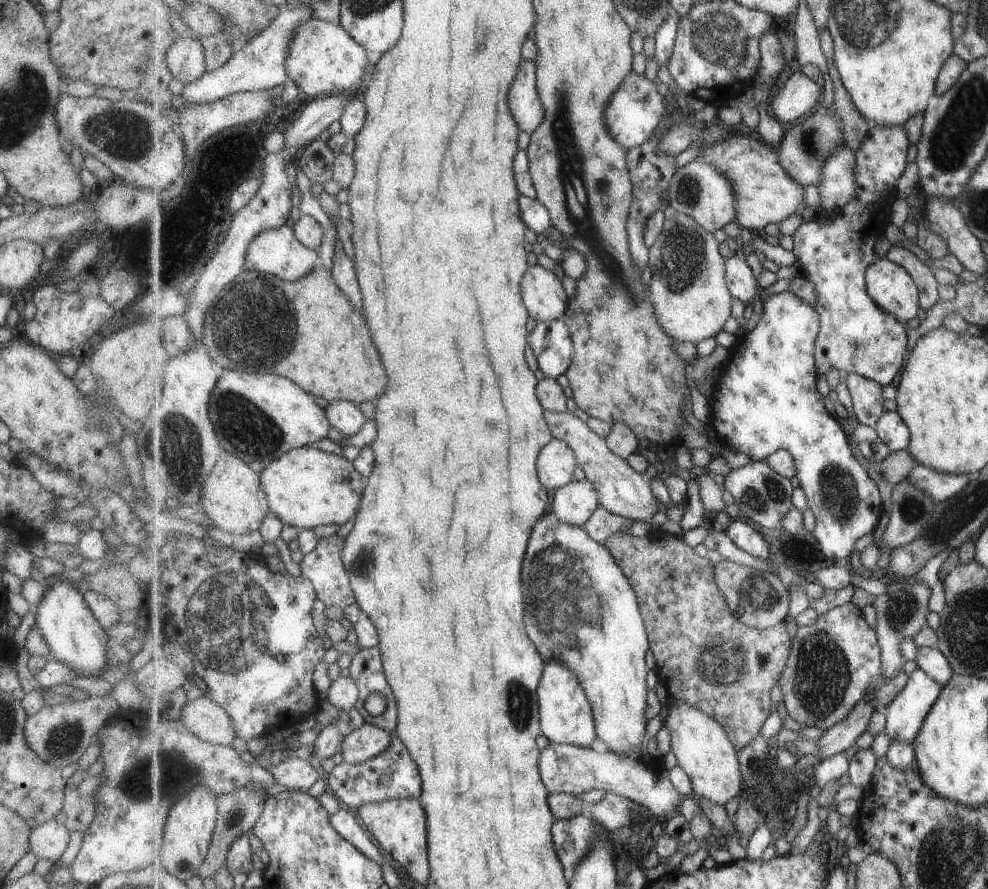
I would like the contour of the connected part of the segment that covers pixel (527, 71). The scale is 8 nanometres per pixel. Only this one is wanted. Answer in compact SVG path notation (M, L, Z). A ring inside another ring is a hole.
M523 60L523 66L519 66L519 76L515 78L515 86L511 90L511 110L519 122L519 128L529 135L546 118L545 108L538 92L538 66L531 60Z

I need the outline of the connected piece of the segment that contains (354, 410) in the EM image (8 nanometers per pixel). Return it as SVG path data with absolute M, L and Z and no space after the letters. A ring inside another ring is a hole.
M337 400L337 402L329 404L325 410L331 425L347 437L359 432L367 420L365 414L361 412L361 408L347 400Z

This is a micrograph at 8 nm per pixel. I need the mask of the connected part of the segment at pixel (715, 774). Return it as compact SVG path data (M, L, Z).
M670 699L669 706L669 716L663 725L673 734L672 752L678 760L678 766L687 772L693 784L693 797L707 798L719 806L739 797L743 784L742 767L738 758L739 751L731 742L727 729L715 718L687 702Z

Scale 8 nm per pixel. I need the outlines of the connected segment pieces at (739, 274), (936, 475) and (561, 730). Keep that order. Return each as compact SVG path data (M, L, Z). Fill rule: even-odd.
M733 255L726 260L726 280L730 284L731 295L744 305L752 304L757 298L759 282L743 258Z
M917 464L907 480L915 488L927 492L933 498L933 502L941 503L960 492L967 484L969 477L965 474L941 474L935 468Z
M559 662L546 664L538 698L542 734L550 743L591 748L593 740L598 738L594 710L578 676L573 671Z

